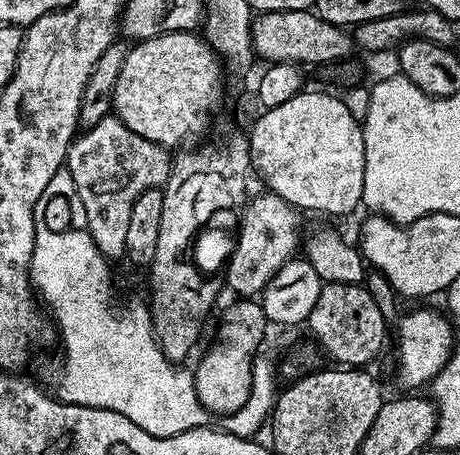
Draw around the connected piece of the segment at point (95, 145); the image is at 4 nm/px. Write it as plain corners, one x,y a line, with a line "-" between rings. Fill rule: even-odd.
113,114
100,118
96,126
75,135
64,167
71,172
75,183
83,207
80,212
86,216
85,227
103,256
121,257
125,253
128,218
136,198
150,188
161,189
170,176
171,163
172,156
167,149
148,138
140,138
140,134
128,130

